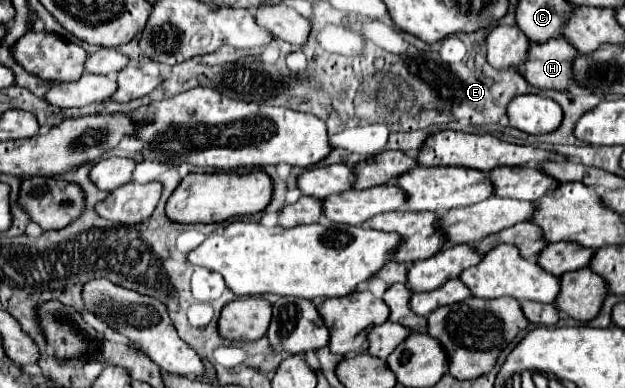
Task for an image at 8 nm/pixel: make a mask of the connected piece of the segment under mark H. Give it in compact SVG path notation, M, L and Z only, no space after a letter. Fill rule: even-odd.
M563 37L551 39L543 45L531 43L529 61L521 65L519 71L535 87L567 91L571 85L575 85L573 61L577 55L579 51Z

